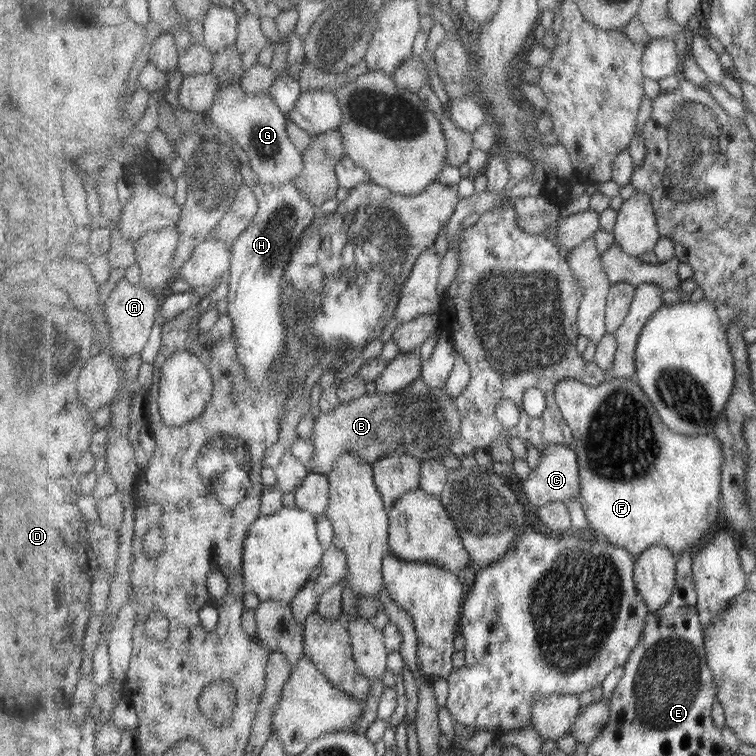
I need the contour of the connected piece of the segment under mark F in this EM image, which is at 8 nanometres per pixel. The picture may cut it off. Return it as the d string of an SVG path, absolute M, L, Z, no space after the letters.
M610 378L600 386L587 386L577 380L565 380L556 387L555 400L560 406L560 410L572 428L576 439L576 451L580 458L580 475L582 484L581 506L588 520L588 528L591 532L601 532L613 545L619 545L639 556L645 550L652 546L669 547L674 553L683 553L685 550L695 549L699 544L705 544L703 538L713 534L713 528L717 524L719 512L722 509L722 484L721 484L721 466L724 465L725 455L724 446L721 440L718 440L714 434L701 436L687 436L685 434L675 434L667 424L661 422L653 402L649 396L643 392L635 380L627 378Z

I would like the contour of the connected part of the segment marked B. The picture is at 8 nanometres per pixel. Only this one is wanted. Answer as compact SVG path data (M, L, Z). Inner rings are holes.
M419 378L407 389L395 393L367 394L323 412L316 419L313 437L309 439L313 446L309 467L314 472L328 475L338 458L347 451L361 455L371 464L394 450L405 451L405 454L412 454L421 460L441 460L450 453L461 428L462 417L453 394L446 389L432 391L429 384Z

